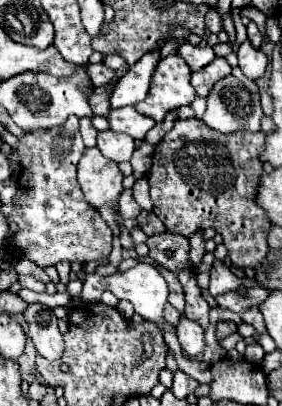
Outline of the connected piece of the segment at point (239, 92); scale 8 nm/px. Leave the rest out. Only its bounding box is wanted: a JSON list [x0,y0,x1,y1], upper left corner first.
[202,75,260,133]

